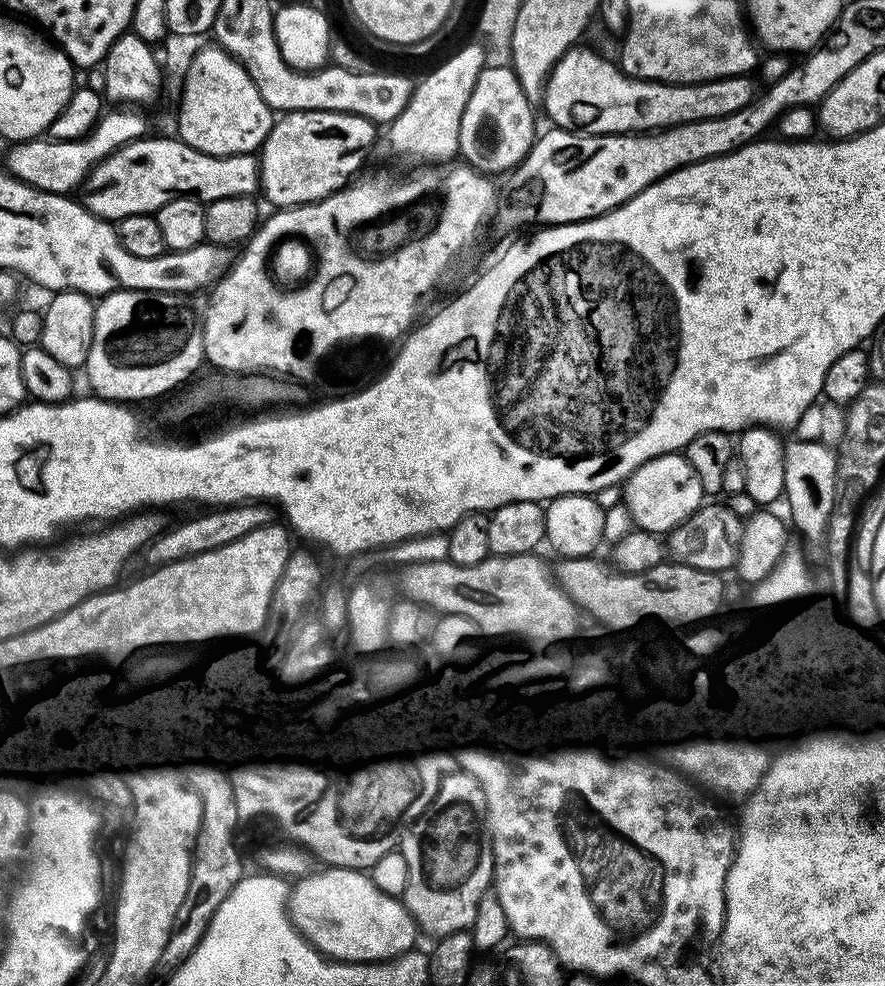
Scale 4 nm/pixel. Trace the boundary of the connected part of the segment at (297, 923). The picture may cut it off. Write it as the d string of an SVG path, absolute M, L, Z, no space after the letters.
M355 868L321 869L299 877L291 885L287 902L293 926L317 952L346 964L375 964L417 947L416 921L397 897L374 886L371 875Z

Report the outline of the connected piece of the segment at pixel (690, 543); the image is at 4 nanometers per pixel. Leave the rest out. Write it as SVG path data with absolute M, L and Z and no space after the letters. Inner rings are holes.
M705 502L686 522L667 533L666 550L675 563L724 574L727 568L735 569L743 533L744 520L734 510L728 509L724 502Z

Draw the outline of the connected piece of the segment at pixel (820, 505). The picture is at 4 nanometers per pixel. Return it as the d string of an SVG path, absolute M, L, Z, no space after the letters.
M799 438L789 439L784 445L784 494L783 499L788 500L788 512L792 515L791 523L800 530L808 540L825 539L830 514L836 504L836 457L835 451L824 445L820 440L802 440Z

